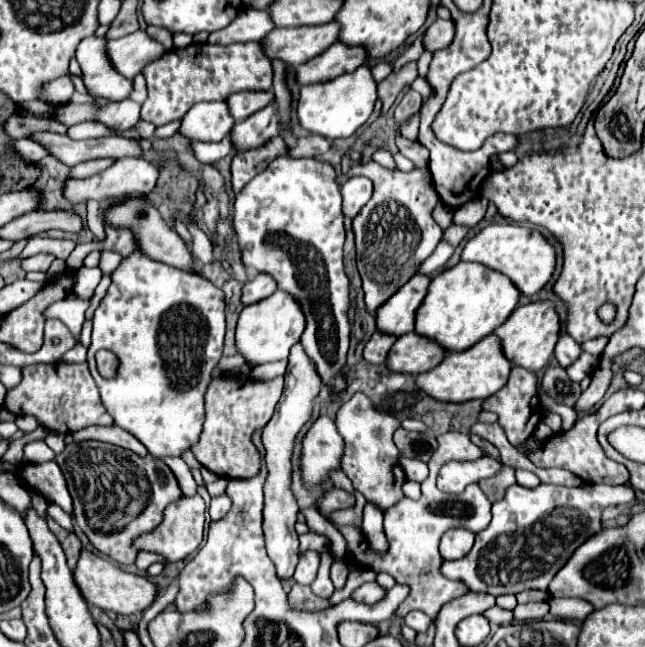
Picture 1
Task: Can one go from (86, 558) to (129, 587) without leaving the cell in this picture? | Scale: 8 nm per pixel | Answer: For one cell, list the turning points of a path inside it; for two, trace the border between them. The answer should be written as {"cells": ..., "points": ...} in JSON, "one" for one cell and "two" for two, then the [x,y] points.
{"cells":"one","points":[[103,574]]}

